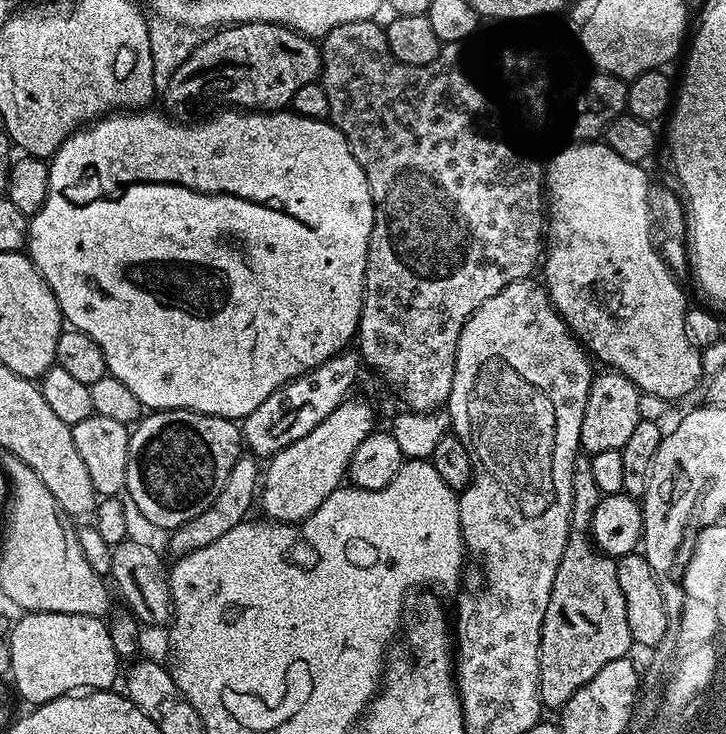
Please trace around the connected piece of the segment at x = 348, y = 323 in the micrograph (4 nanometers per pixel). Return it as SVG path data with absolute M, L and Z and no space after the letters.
M128 110L123 114L109 114L76 132L50 158L48 164L48 193L46 202L36 213L30 217L28 222L28 242L26 255L36 264L36 269L46 278L54 298L58 298L61 317L71 327L77 328L82 334L90 334L94 342L102 350L106 358L108 375L118 378L118 382L124 385L138 398L141 406L148 410L163 410L165 408L185 408L191 412L201 412L207 416L221 416L233 422L243 421L249 416L274 390L278 390L283 384L289 384L300 376L307 376L311 368L322 366L330 358L339 356L341 352L353 343L360 326L360 311L364 301L364 275L366 274L366 254L368 253L368 239L374 226L374 202L370 198L370 186L366 182L366 174L362 166L354 158L346 138L336 129L336 125L328 120L311 120L305 116L298 116L291 110L277 110L275 112L261 112L259 110L224 110L209 120L200 120L197 124L179 124L171 120L163 111L153 110Z

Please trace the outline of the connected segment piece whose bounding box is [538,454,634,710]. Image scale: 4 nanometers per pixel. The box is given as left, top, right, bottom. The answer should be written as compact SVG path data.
M577 454L572 483L572 513L570 530L566 538L566 550L562 550L562 562L558 562L558 574L554 574L554 586L550 590L550 606L546 606L546 618L540 631L538 654L538 694L545 709L559 710L572 695L606 662L625 659L628 647L634 641L630 634L630 622L626 622L626 598L622 598L622 586L618 586L616 560L596 547L590 533L592 515L598 510L602 493L598 490L588 454Z

